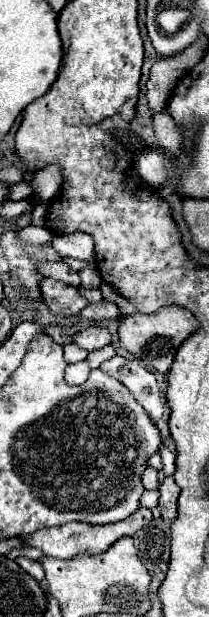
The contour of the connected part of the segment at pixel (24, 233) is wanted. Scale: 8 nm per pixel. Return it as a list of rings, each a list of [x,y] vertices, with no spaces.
[[[33,224],[27,226],[27,228],[23,228],[23,230],[19,230],[17,236],[19,236],[21,242],[29,244],[44,244],[53,238],[53,234],[51,234],[47,228],[43,228],[43,226],[33,226]]]

